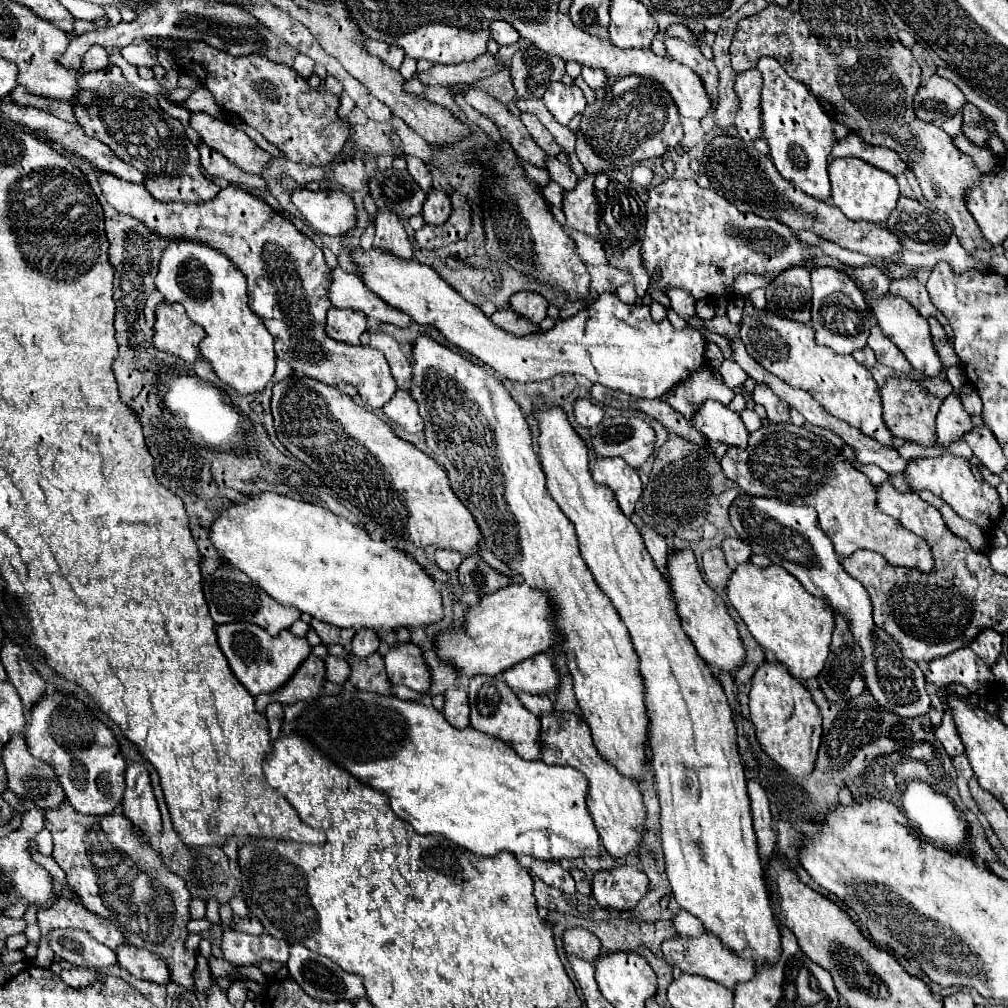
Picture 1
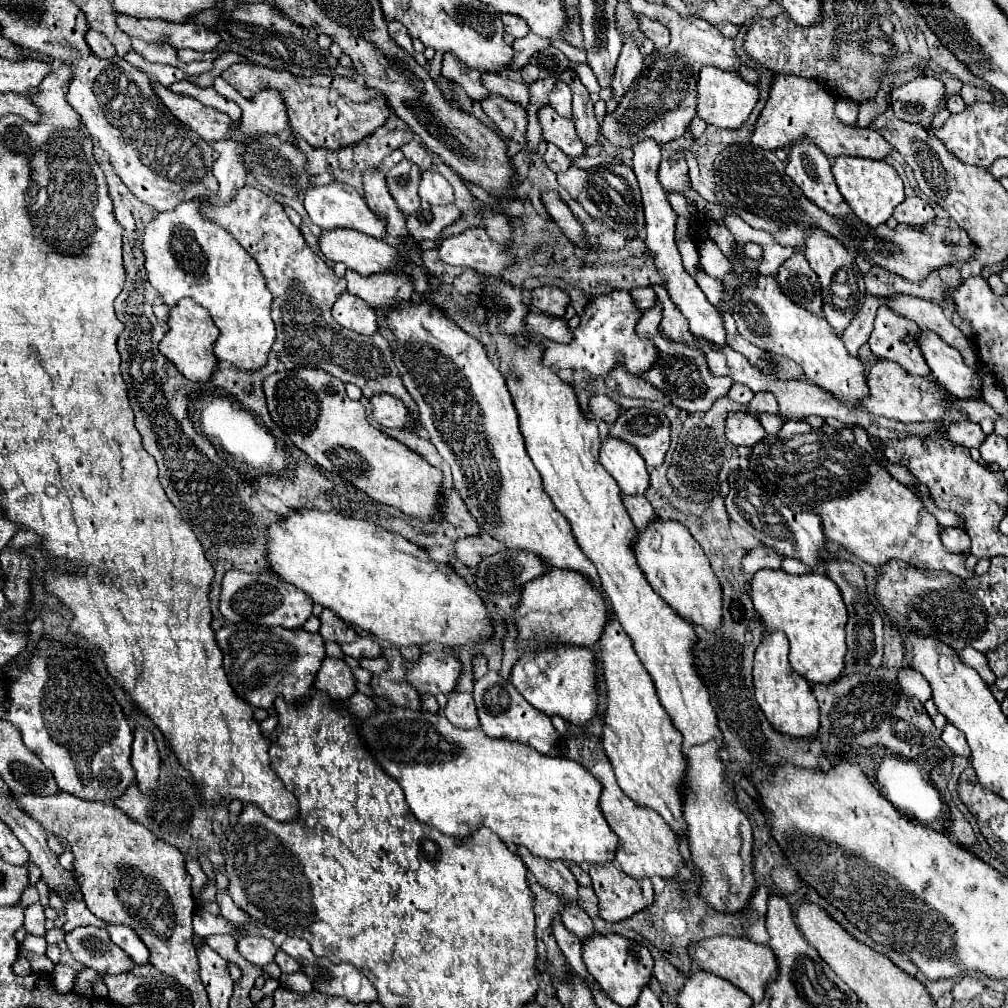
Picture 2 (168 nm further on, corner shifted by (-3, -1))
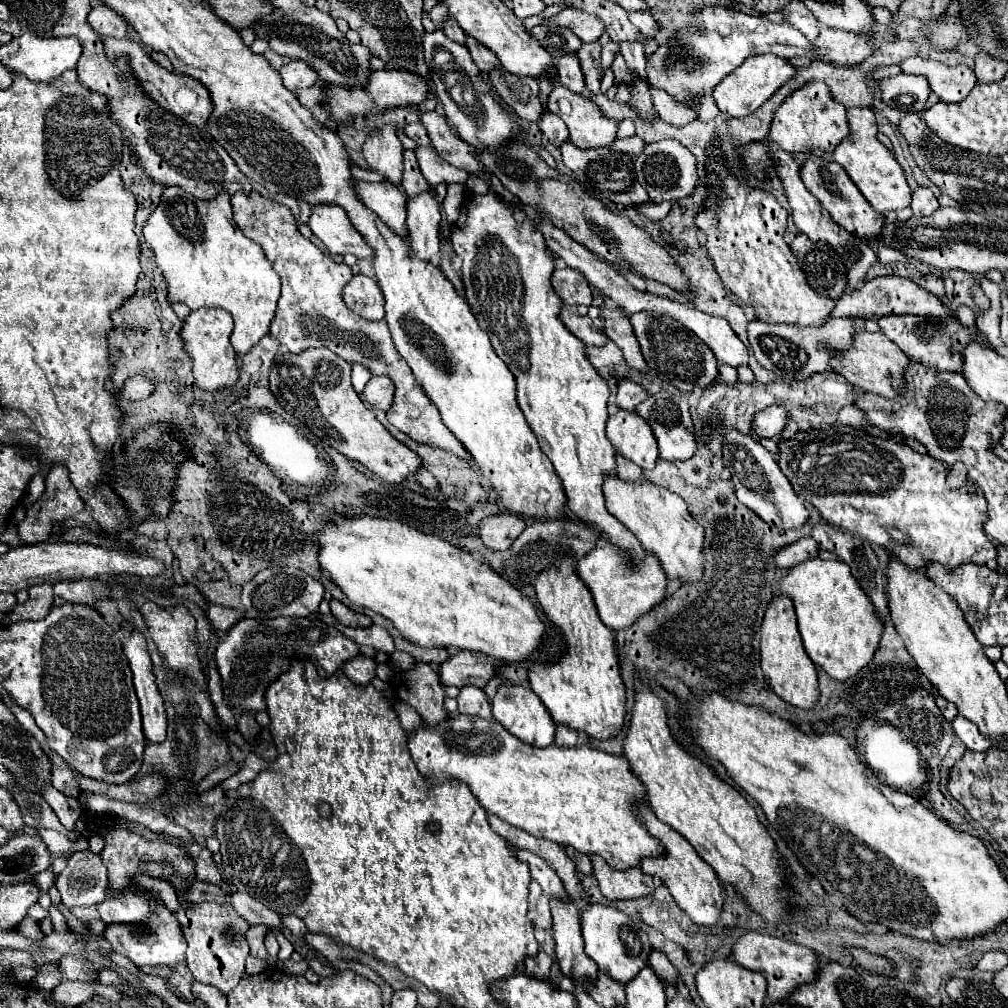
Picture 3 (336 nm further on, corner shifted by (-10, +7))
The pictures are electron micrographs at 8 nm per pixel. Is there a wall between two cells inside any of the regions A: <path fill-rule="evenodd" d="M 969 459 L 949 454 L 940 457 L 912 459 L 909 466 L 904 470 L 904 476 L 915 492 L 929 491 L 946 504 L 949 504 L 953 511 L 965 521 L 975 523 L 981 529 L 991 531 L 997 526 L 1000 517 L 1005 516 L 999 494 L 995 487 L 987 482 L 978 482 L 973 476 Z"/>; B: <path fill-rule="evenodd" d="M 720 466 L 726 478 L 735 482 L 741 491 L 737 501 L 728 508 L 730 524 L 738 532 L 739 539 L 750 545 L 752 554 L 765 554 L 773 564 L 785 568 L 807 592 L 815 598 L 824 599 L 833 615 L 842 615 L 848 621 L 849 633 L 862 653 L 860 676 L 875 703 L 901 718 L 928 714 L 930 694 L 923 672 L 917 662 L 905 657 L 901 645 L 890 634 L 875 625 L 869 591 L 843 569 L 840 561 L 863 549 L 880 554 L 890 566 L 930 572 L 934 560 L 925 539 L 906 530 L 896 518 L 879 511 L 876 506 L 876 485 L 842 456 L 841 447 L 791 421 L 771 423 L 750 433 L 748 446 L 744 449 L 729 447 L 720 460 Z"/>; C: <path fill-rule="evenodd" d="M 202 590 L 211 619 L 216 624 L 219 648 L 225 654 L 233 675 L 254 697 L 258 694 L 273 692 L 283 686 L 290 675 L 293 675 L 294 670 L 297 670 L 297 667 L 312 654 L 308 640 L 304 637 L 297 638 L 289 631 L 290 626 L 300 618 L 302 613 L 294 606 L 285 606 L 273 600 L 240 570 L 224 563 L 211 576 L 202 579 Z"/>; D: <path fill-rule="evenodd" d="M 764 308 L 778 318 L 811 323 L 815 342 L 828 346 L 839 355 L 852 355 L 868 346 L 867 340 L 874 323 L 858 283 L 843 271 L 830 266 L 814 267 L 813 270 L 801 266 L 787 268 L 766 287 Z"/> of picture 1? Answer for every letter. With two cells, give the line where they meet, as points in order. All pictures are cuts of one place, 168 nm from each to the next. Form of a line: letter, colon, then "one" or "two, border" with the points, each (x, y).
A: one
B: two, border (741, 492), (811, 506), (815, 510), (818, 526), (828, 537), (834, 552), (840, 558)
C: two, border (216, 626), (231, 621), (248, 621), (259, 625), (271, 634), (288, 629)
D: two, border (810, 270), (811, 296), (810, 322)

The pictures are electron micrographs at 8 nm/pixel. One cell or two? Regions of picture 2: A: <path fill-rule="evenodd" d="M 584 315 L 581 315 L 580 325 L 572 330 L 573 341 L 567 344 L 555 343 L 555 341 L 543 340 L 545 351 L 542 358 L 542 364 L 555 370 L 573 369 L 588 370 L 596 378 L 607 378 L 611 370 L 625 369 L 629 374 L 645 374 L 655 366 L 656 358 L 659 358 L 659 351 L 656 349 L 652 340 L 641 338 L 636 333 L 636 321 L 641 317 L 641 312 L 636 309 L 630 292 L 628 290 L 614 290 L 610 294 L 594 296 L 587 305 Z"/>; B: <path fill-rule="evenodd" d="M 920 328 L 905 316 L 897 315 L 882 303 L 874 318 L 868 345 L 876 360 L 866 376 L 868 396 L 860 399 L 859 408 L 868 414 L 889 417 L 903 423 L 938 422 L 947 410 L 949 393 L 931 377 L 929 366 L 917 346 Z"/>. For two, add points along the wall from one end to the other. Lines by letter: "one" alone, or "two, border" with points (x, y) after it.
A: one
B: two, border (876, 359), (888, 358), (899, 363), (910, 374), (930, 377)

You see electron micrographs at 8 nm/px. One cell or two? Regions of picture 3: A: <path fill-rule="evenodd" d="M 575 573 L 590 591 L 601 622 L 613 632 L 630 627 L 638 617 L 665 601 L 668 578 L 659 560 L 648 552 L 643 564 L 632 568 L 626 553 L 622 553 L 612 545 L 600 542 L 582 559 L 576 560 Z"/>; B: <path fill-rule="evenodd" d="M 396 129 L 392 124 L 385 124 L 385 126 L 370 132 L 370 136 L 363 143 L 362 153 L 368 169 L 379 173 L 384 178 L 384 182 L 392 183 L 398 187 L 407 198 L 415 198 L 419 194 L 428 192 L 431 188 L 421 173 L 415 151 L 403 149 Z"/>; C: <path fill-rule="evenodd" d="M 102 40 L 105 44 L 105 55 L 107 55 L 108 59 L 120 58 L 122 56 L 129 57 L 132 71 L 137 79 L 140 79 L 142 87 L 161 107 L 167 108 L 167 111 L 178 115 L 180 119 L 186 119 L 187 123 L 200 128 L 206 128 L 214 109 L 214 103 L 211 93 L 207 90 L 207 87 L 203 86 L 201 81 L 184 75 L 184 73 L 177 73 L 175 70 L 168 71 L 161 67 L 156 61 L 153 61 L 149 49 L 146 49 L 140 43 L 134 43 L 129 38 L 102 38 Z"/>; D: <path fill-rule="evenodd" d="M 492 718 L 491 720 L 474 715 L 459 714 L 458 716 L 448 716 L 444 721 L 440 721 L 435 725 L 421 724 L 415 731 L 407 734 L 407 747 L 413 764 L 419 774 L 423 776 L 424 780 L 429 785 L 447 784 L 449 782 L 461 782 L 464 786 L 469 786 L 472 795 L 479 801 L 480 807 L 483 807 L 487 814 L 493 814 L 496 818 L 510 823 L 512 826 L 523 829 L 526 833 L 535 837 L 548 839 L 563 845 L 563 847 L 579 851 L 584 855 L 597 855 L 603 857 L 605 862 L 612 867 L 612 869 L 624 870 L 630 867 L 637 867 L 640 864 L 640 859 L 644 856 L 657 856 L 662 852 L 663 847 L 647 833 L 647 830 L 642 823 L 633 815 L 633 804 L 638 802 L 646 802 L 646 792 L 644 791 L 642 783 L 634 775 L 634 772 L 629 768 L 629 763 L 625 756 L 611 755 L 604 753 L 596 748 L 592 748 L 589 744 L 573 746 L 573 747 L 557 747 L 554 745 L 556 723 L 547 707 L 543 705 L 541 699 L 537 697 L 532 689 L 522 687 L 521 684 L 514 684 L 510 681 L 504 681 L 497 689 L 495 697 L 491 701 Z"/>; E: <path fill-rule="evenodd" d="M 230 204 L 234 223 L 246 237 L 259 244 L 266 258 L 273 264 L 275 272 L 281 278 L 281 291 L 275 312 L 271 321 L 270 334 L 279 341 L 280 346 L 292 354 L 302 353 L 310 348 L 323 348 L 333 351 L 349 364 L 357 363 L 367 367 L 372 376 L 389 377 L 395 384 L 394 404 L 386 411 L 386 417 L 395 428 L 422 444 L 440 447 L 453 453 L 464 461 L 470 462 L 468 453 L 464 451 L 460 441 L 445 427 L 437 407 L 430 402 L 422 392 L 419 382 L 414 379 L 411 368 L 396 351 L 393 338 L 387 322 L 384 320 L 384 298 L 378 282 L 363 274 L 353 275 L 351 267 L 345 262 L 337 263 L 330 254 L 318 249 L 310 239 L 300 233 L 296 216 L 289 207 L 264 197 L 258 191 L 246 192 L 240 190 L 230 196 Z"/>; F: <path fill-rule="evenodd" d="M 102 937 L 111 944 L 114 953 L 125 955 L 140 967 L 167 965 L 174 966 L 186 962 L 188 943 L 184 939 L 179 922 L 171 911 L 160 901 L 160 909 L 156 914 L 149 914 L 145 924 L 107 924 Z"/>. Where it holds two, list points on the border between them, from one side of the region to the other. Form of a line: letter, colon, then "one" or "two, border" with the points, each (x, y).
A: one
B: two, border (404, 150), (402, 153), (403, 170), (400, 181), (403, 192)
C: one
D: two, border (492, 718), (524, 742), (542, 747), (553, 744)
E: two, border (354, 275), (342, 287), (341, 298), (344, 304), (362, 318), (383, 320)
F: one

